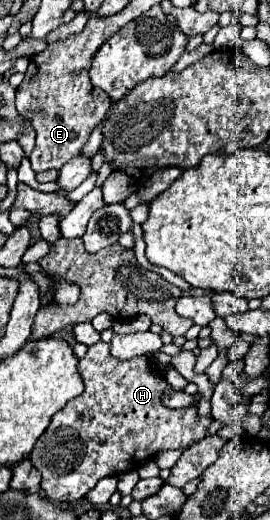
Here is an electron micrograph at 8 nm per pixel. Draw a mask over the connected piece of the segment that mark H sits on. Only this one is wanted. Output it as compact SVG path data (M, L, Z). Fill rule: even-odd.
M95 343L89 347L83 359L79 359L79 373L85 383L85 391L71 399L49 423L45 433L37 439L31 461L41 473L41 489L51 501L77 501L85 497L99 479L109 475L121 475L137 469L143 461L153 459L157 453L169 449L187 449L193 443L201 441L207 435L207 429L213 421L211 415L199 417L197 407L169 409L163 405L165 393L175 393L175 389L159 375L157 367L145 357L133 357L127 361L115 359L111 355L109 343Z

